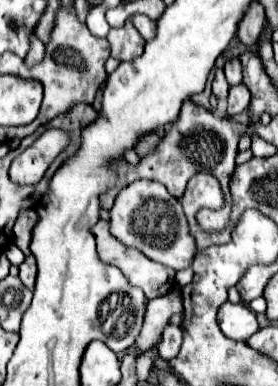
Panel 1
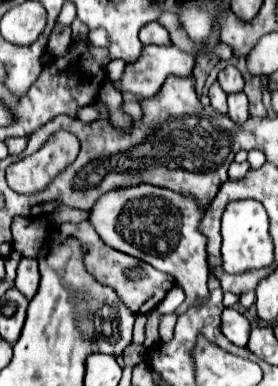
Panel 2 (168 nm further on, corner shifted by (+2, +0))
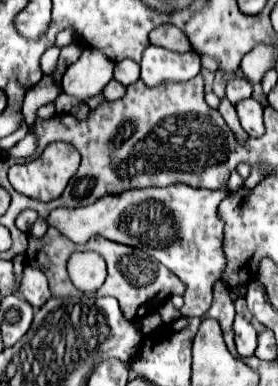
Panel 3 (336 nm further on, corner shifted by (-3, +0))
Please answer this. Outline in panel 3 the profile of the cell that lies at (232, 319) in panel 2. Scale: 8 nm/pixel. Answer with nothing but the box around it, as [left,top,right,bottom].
[233,314,257,358]

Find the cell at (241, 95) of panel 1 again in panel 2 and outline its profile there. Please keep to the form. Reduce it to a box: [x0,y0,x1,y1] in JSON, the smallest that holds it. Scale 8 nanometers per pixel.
[228,92,248,124]

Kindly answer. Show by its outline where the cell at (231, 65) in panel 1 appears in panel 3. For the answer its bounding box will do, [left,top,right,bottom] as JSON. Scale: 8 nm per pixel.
[227,78,251,104]

